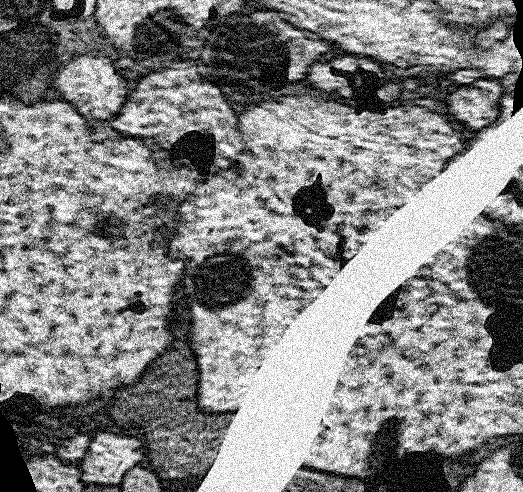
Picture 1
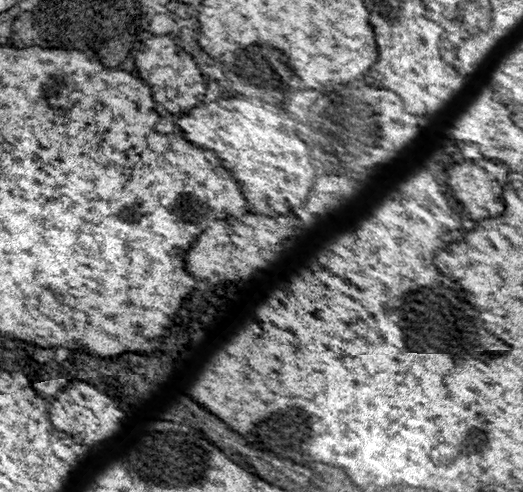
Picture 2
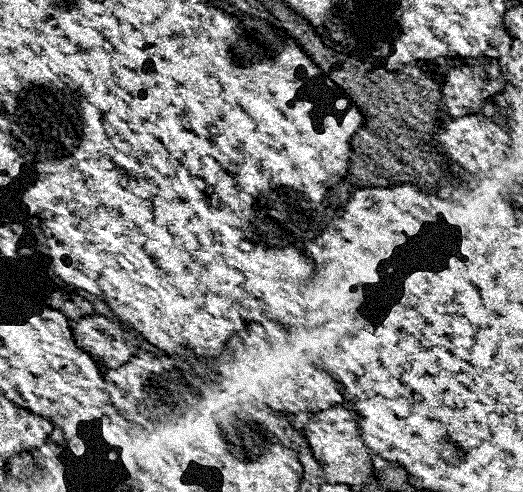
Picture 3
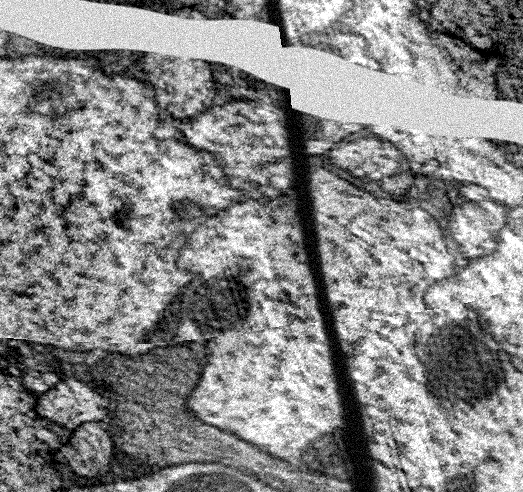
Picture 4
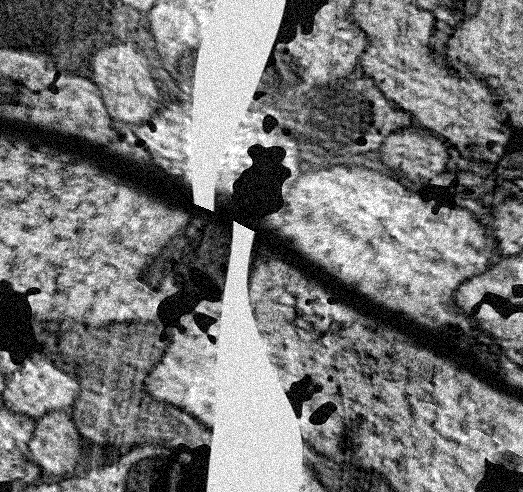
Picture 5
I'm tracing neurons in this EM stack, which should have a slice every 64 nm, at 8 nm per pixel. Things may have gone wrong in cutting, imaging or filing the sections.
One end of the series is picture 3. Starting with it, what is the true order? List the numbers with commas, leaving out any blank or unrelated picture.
3, 2, 4, 1, 5

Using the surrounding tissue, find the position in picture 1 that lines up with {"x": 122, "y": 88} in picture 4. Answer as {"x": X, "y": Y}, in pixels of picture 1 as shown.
{"x": 45, "y": 111}

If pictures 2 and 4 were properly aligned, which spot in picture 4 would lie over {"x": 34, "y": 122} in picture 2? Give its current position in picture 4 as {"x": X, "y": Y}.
{"x": 24, "y": 127}

